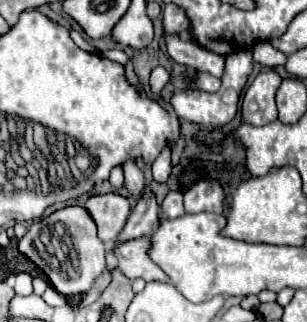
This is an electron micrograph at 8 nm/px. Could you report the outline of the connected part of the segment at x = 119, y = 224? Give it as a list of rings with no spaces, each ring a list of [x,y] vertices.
[[[96,195],[90,197],[84,205],[84,209],[90,213],[98,227],[98,237],[104,245],[112,245],[118,233],[122,231],[128,215],[130,215],[130,203],[122,195]]]

